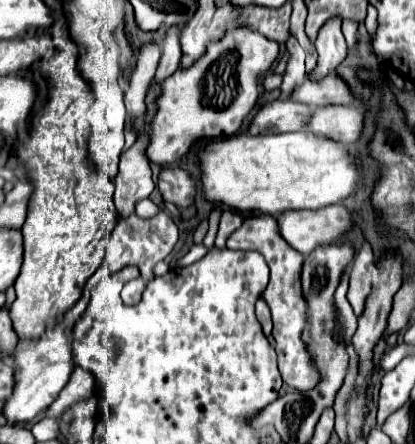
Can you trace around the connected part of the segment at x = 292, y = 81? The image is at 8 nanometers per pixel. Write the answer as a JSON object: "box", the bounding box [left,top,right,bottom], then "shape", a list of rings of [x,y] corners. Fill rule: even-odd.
{"box":[281,37,305,97],"shape":[[[295,37],[287,39],[287,53],[289,53],[289,61],[281,85],[283,97],[287,97],[295,87],[299,87],[305,81],[305,53]]]}

